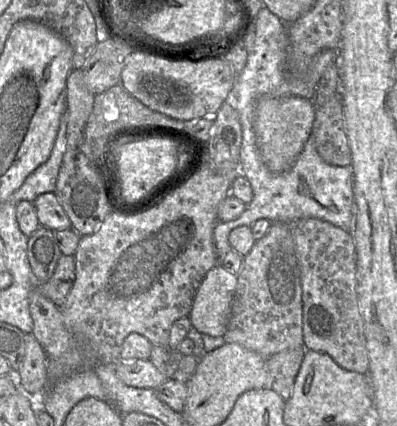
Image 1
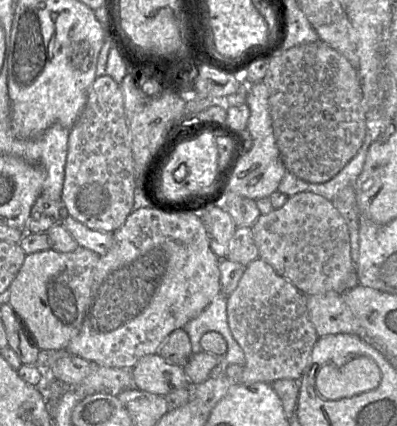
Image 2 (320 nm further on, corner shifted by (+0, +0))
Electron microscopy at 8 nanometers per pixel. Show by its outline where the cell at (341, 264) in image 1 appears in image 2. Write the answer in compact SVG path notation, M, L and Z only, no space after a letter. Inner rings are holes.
M299 192L281 208L261 214L252 233L259 257L304 295L347 292L345 282L354 269L349 230L331 201L312 192Z

